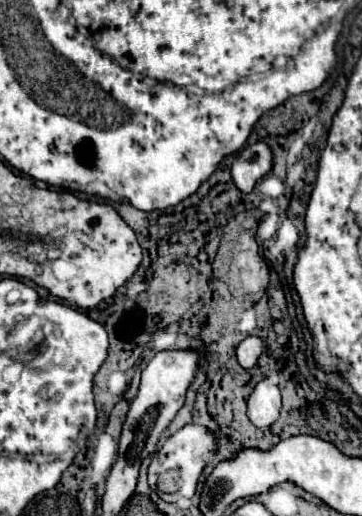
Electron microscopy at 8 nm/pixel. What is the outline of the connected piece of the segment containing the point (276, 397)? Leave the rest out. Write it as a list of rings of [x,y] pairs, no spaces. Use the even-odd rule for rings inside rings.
[[[263,379],[247,400],[247,416],[255,427],[269,427],[279,418],[281,407],[280,389]]]

